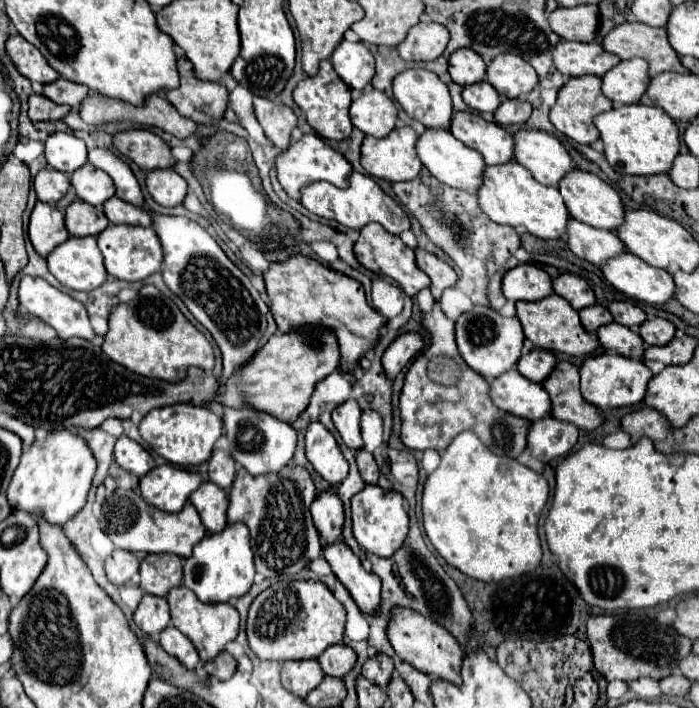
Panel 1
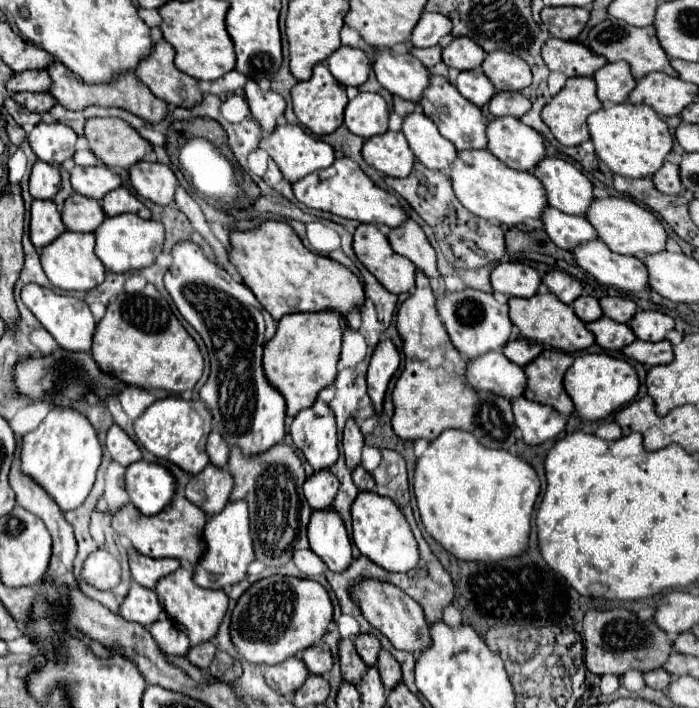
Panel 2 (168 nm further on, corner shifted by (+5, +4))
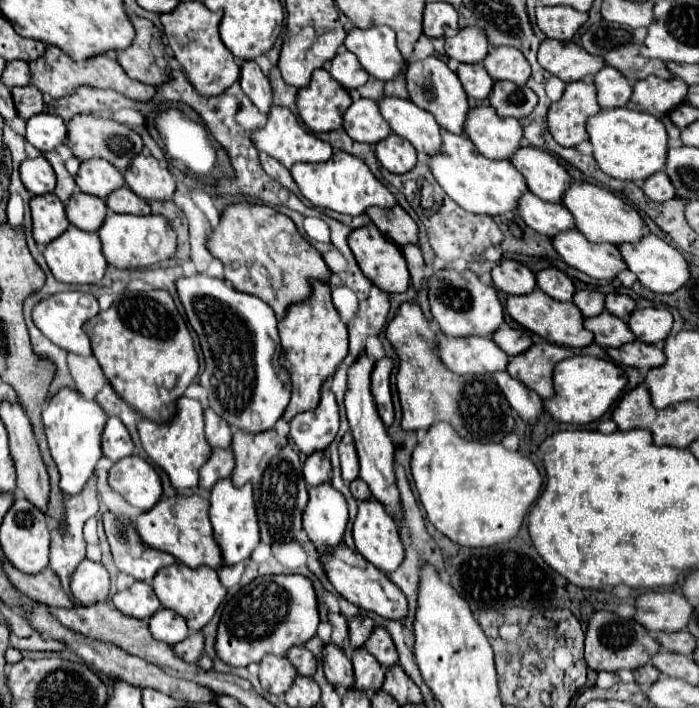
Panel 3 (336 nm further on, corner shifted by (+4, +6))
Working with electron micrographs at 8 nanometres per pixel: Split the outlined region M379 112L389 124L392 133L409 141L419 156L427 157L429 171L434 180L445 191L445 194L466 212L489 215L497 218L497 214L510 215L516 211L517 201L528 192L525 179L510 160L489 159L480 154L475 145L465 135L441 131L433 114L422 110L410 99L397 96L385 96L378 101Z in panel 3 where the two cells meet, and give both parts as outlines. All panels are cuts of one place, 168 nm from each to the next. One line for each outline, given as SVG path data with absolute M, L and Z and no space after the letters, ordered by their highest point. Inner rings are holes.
M385 96L378 101L379 112L392 133L409 141L419 156L430 157L441 148L442 131L433 114L410 99Z
M442 131L441 148L436 154L426 158L429 171L445 194L466 212L489 215L510 215L516 211L517 201L528 192L525 179L510 160L489 159L480 154L475 145L465 135Z

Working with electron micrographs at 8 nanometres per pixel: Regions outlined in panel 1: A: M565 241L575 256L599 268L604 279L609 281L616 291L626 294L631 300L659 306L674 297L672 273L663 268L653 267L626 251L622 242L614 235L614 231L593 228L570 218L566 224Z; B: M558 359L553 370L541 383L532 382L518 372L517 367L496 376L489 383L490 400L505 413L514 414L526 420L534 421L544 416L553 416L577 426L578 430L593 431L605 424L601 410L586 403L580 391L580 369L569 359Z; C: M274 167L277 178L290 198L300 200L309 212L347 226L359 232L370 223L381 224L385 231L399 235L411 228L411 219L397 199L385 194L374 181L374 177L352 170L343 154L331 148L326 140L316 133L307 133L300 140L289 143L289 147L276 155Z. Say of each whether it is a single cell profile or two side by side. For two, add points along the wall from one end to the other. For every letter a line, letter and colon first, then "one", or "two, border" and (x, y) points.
A: two, border (624, 251), (620, 251), (609, 258), (599, 268)
B: two, border (541, 383), (540, 385), (548, 394), (550, 414)
C: two, border (352, 170), (348, 174), (346, 186), (317, 180), (306, 184), (300, 190), (300, 199)

